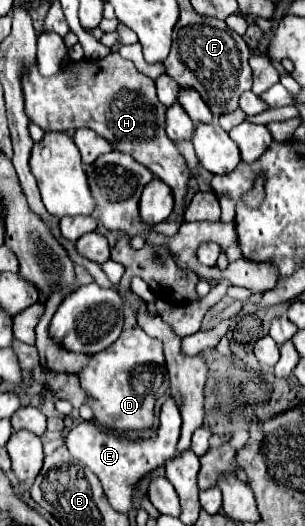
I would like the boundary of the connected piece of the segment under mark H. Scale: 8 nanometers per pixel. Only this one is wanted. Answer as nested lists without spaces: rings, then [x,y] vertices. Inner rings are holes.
[[[109,53],[101,61],[83,61],[83,69],[75,87],[67,87],[67,73],[61,71],[53,77],[39,75],[31,67],[23,75],[25,113],[43,131],[69,131],[87,127],[115,145],[117,151],[129,153],[141,165],[149,167],[153,175],[163,179],[175,195],[175,215],[183,217],[185,197],[189,189],[189,167],[179,155],[179,149],[165,133],[165,105],[157,99],[153,79],[135,69],[119,53]]]

